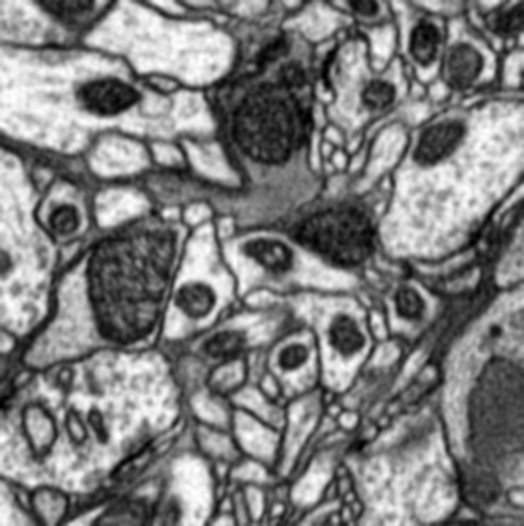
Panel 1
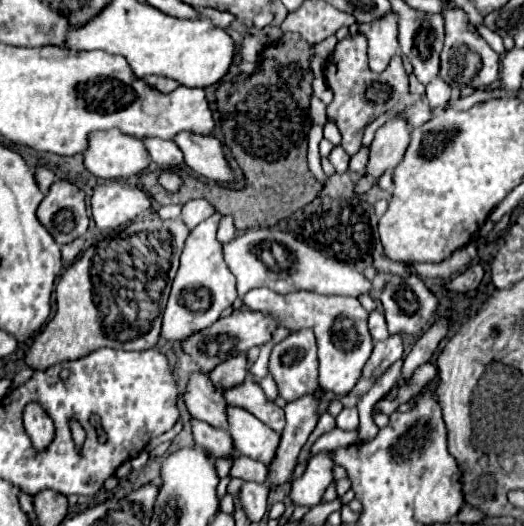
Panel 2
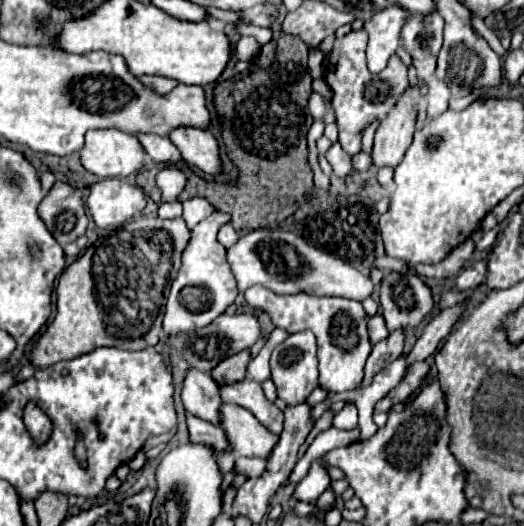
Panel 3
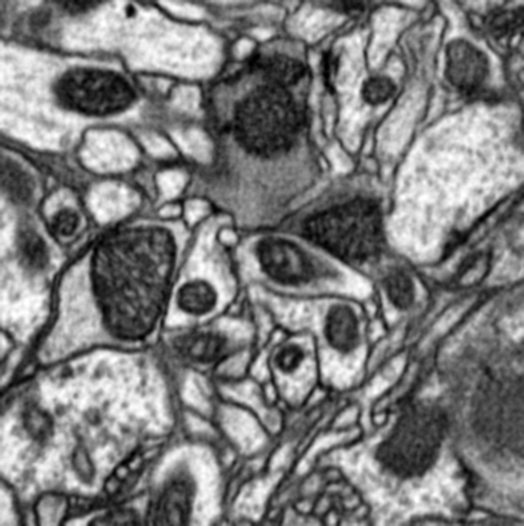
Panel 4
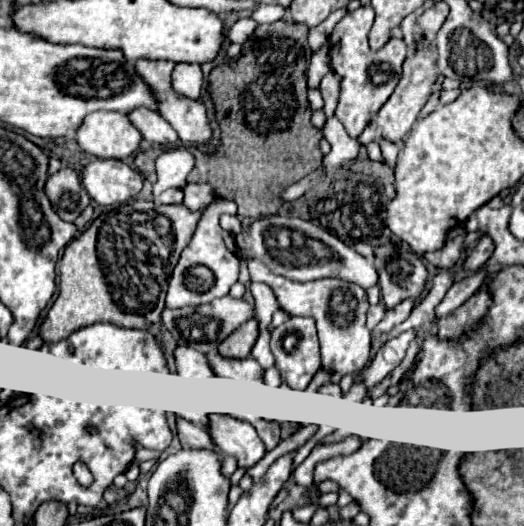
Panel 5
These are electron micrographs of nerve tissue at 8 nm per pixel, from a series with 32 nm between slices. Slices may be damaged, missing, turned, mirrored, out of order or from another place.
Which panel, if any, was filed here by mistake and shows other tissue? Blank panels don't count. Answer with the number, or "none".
none

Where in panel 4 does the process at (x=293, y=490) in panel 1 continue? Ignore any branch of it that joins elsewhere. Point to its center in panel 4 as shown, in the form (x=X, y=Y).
(x=312, y=486)

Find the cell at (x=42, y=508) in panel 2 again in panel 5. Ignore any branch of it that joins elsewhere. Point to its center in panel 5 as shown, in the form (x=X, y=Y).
(x=48, y=522)

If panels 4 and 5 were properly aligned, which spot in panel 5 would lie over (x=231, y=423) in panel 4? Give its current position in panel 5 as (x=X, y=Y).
(x=230, y=436)

